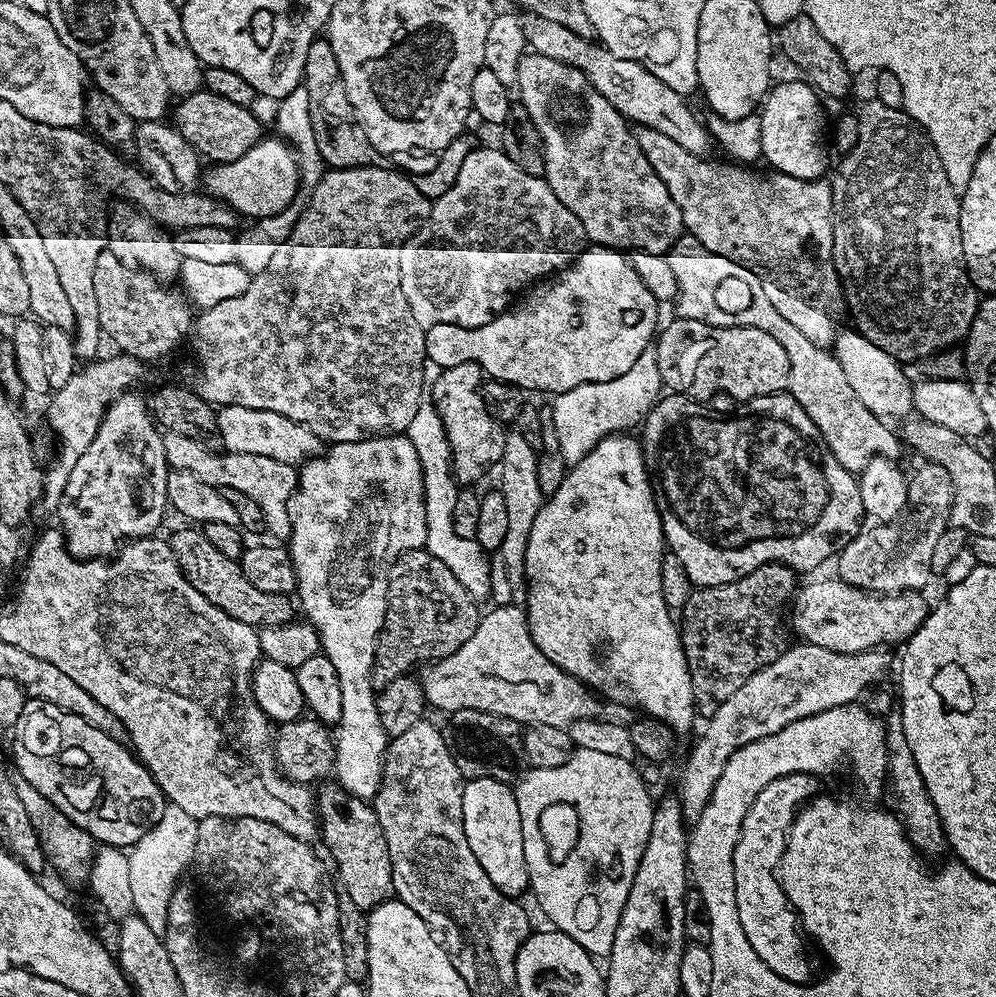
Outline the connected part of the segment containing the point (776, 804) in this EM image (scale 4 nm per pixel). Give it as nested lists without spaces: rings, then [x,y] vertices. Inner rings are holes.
[[[802,772],[790,775],[782,775],[778,779],[764,786],[755,795],[754,800],[747,810],[739,837],[736,839],[734,848],[734,880],[752,880],[752,852],[764,852],[768,848],[768,840],[787,840],[788,831],[800,809],[815,796],[808,792],[812,788],[817,795],[820,790],[819,779],[815,776],[807,776]]]

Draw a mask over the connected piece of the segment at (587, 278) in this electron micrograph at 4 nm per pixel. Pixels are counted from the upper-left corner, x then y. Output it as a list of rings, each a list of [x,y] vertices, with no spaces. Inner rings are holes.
[[[603,246],[585,247],[555,279],[537,283],[533,290],[484,326],[470,328],[439,323],[425,329],[425,359],[440,370],[462,364],[477,364],[487,377],[517,386],[523,391],[559,394],[574,390],[574,386],[610,382],[626,374],[626,370],[630,370],[630,366],[634,366],[634,362],[638,362],[638,358],[649,351],[653,343],[658,328],[658,301],[654,294],[650,294],[650,290],[646,290],[646,284],[638,278],[623,251]]]

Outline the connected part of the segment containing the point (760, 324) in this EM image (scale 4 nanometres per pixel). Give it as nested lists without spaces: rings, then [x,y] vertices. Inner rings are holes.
[[[688,238],[677,240],[666,253],[668,266],[676,279],[676,299],[674,307],[686,320],[701,320],[712,324],[715,328],[757,328],[766,330],[770,338],[778,338],[782,342],[782,350],[786,350],[786,358],[790,358],[790,378],[787,391],[799,406],[806,410],[810,421],[814,422],[820,432],[821,441],[832,452],[836,461],[848,472],[859,474],[866,462],[874,456],[883,456],[895,461],[902,449],[901,439],[891,432],[889,425],[879,420],[862,402],[858,402],[858,394],[850,390],[850,382],[846,382],[846,374],[842,374],[842,366],[835,355],[825,348],[819,348],[802,330],[790,326],[774,306],[770,306],[770,298],[762,290],[759,279],[753,269],[736,264],[730,258],[714,254]],[[725,278],[738,278],[750,289],[750,306],[742,314],[726,314],[718,310],[718,302],[714,302],[714,290],[718,290]]]

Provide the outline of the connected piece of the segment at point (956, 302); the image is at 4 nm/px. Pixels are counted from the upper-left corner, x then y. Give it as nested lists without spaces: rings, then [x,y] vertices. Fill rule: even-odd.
[[[870,98],[864,103],[860,112],[855,113],[858,122],[858,140],[854,142],[854,150],[843,153],[840,165],[830,176],[832,186],[832,261],[836,264],[836,272],[840,275],[840,287],[844,289],[844,298],[849,309],[856,308],[860,300],[864,303],[864,312],[856,312],[852,316],[855,331],[861,332],[874,346],[886,350],[901,362],[920,360],[923,356],[935,357],[937,354],[951,349],[967,337],[968,331],[976,317],[978,307],[978,290],[968,278],[968,271],[964,269],[964,255],[962,254],[962,232],[960,230],[960,196],[952,191],[950,182],[946,178],[944,161],[936,152],[935,146],[915,124],[908,113],[900,108],[886,106],[881,100]]]

